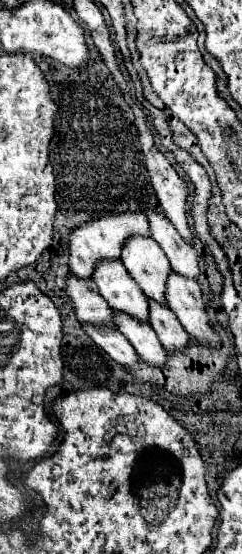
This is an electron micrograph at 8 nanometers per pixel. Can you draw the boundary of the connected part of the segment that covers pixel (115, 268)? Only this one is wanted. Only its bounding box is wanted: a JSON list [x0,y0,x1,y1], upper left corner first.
[91,259,147,321]

